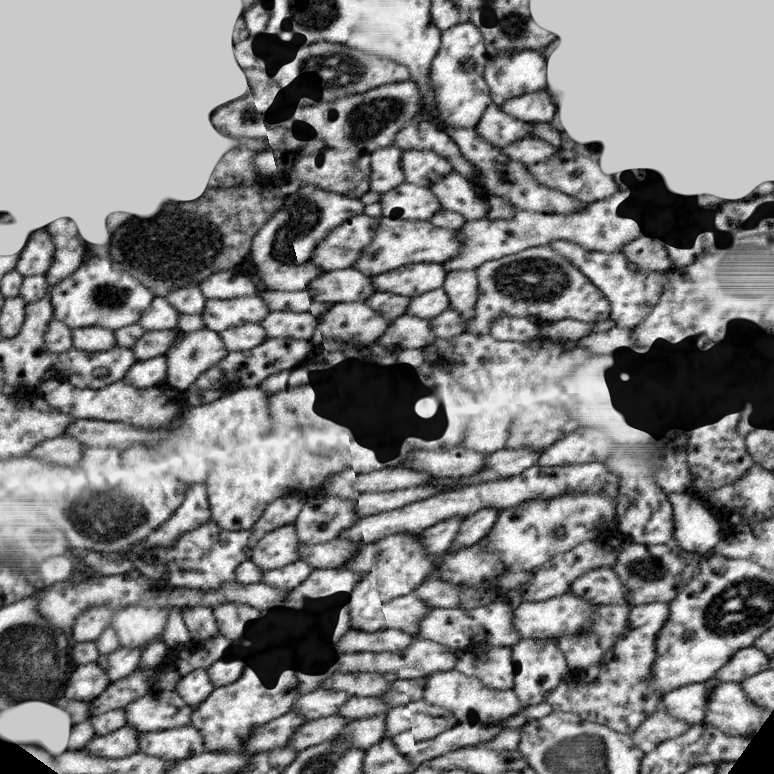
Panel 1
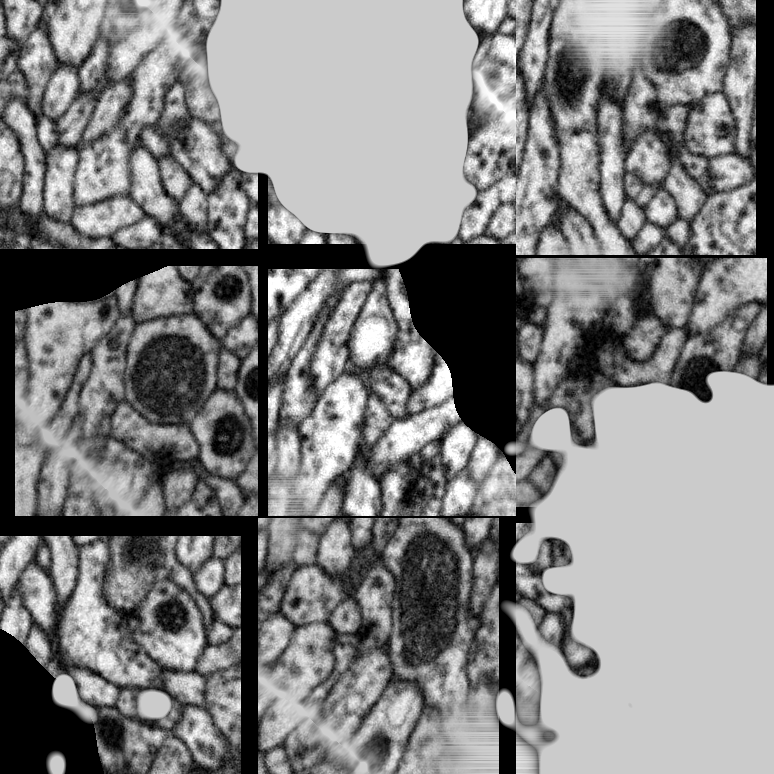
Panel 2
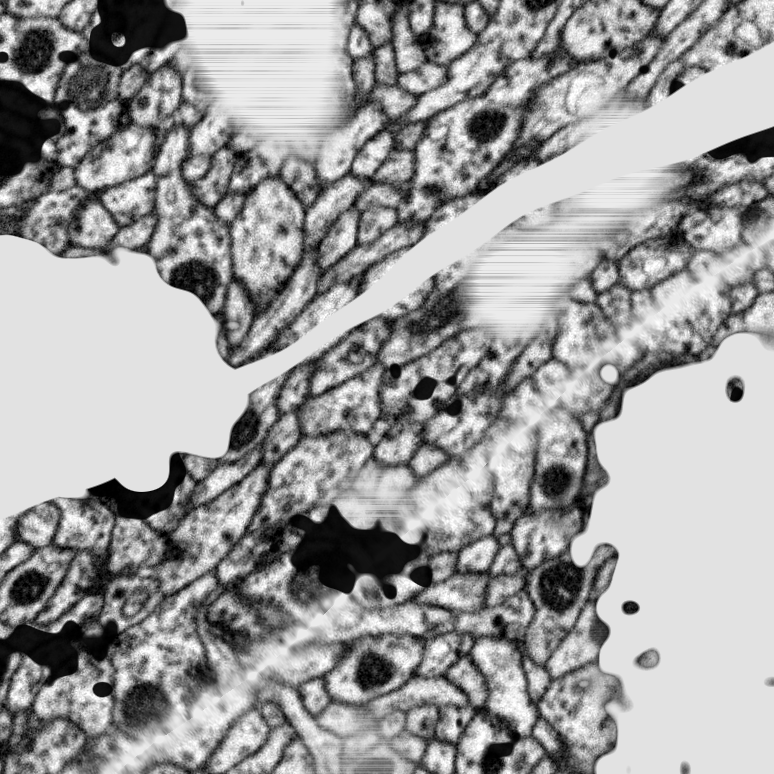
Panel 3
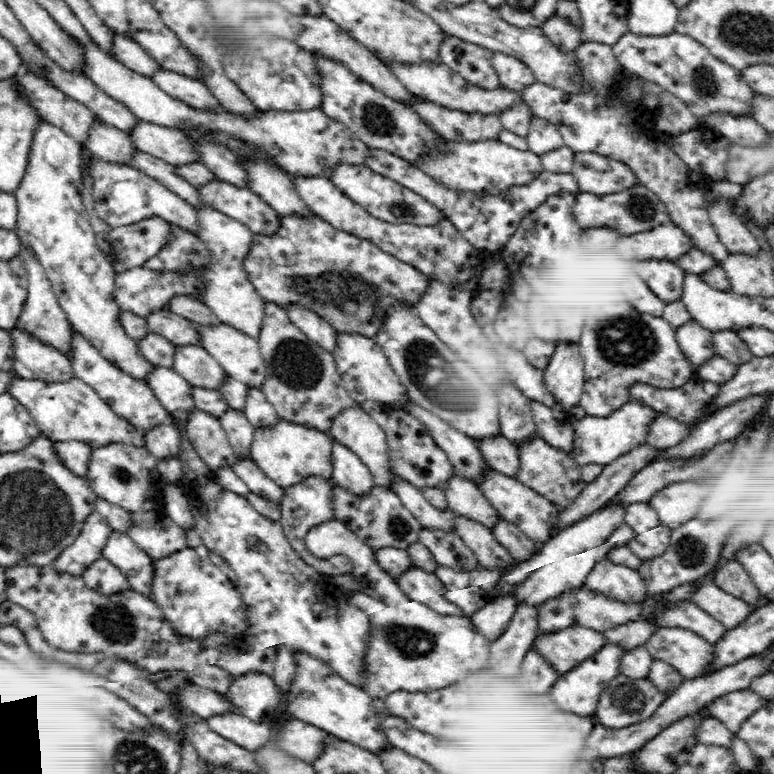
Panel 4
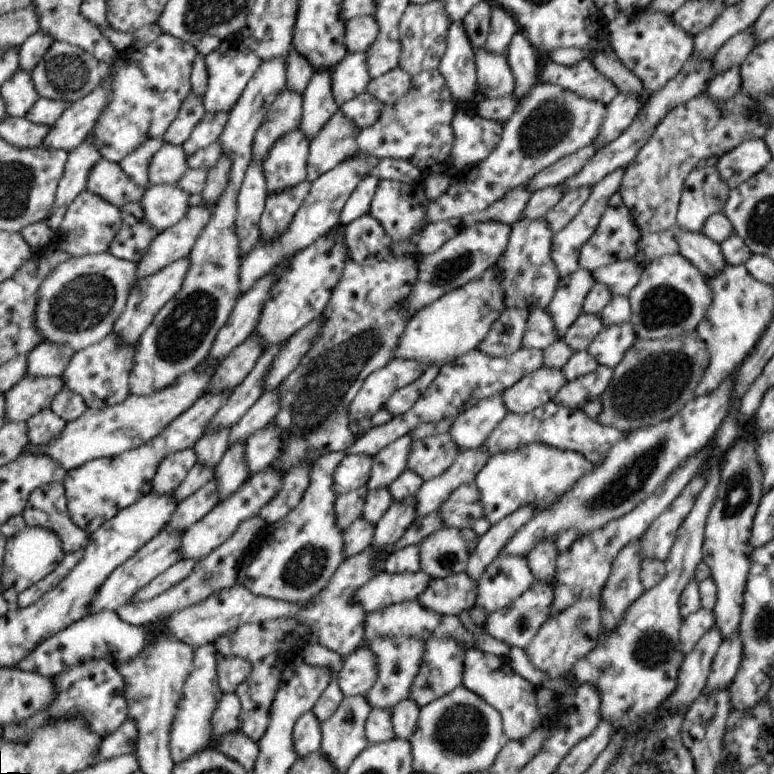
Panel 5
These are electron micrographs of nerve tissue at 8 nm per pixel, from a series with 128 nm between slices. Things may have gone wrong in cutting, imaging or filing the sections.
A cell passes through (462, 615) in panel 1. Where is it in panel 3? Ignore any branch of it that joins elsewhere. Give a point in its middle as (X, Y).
(209, 191)

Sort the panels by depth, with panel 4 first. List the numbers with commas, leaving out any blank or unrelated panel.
4, 2, 5, 1, 3

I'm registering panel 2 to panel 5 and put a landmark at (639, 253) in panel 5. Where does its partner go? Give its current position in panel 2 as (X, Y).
(214, 647)

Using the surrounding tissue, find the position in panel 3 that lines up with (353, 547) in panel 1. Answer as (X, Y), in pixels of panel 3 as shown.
(327, 232)

